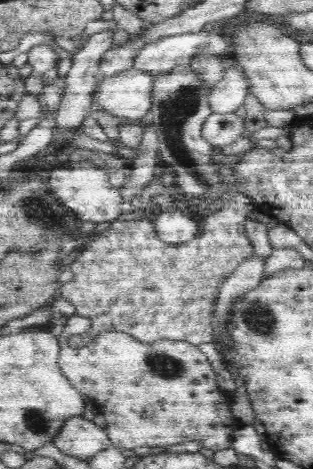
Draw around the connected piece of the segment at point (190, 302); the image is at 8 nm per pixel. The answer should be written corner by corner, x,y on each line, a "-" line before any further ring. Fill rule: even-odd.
241,194
230,195
230,201
225,203
223,207
210,210
205,220
205,231
203,233
202,241
192,242
192,244
168,244
158,241
156,235
154,235
154,221
149,219
137,219
137,220
113,220
110,227
105,231
95,234
87,243
87,249
83,249
74,261
71,261
67,269
71,270
74,277
67,285
60,287
58,298
71,301
75,306
76,314
88,317
92,320
92,326
101,325
101,332
103,331
119,331
129,333
129,336
136,337
137,340
147,342
153,342
157,340
180,340
188,342
193,346
199,346
202,343
212,343
213,333
217,328
217,321
214,316
213,305
215,305
215,299
218,299
220,287
222,283
245,261
249,259
254,253
253,244
247,232
245,231
245,222
249,219
249,213
253,211
253,203
249,202
249,198
244,197

